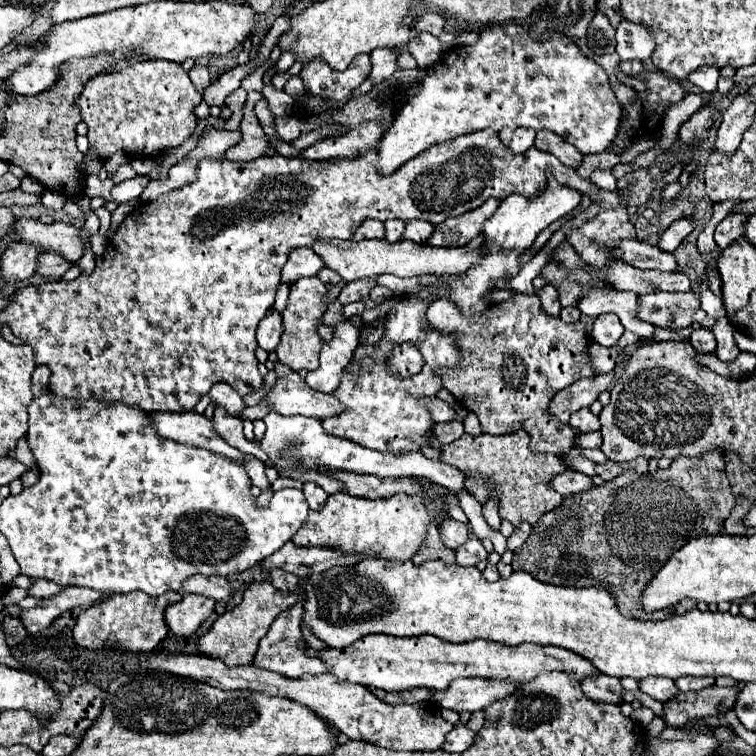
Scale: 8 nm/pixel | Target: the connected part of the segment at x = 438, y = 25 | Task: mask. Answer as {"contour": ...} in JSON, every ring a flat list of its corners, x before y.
{"contour":[[423,14,423,16,419,16,417,19,411,18,411,16,407,16,405,20,403,20,405,24,414,24,414,27,419,34,421,32,429,32,429,34,433,34,433,36,441,36,441,32,443,32,443,26,445,26,445,18,443,16,439,16,439,14]]}

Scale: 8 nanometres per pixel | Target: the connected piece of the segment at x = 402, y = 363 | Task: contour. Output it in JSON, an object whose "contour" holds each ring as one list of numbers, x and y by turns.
{"contour":[[401,344,389,356,387,366,401,376,411,376,421,370,423,358,421,358,421,352,413,344]]}

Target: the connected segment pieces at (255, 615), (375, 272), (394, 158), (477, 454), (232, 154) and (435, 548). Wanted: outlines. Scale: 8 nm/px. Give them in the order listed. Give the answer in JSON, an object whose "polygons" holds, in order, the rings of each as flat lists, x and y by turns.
{"polygons":[[[255,582,245,590,243,602,235,606,231,612,221,614,213,626,197,638,197,650,209,658,221,660,227,666,249,666,253,664,253,656,257,652,259,640,267,634,269,624,277,618,277,614,285,608,291,608,299,600,299,594,281,594,277,588,273,588,271,582]],[[481,236,473,238,467,246,461,248,431,248,425,244,415,244,409,240,401,240,395,244,389,244,387,240,361,240,361,242,319,242,313,246,313,250,323,258,323,262,339,272,339,276,345,282,353,282,359,278,369,278,369,276,379,276,379,274,393,274,401,278,411,278,419,274,435,274,435,276,445,276,445,274,461,274,477,258,481,258]],[[489,26,479,34,477,44,455,46,443,52,437,64,427,68,427,76,421,82,421,94,407,102,379,142,377,170,381,176,391,176,407,160,419,156,427,148,485,128,495,132,503,128,531,128,537,132,549,130,559,134,565,142,573,144,581,154,601,154,615,140,621,118,623,114,609,86,605,70,601,64,583,56,571,38,561,38,561,34,545,34,545,38,537,42,529,38,529,26]],[[515,430,505,436,463,434,459,440,443,446,441,460,459,472,465,472,465,490,481,504,497,496,499,516,503,520,509,520,515,528,519,528,521,522,535,526,543,514,555,510,563,502,563,496,551,488,551,480,567,468,561,456,533,452,529,444,531,436,525,434,525,430]],[[249,92,249,100,245,104,245,116,241,122,241,142,235,148,229,148,225,158,227,160,239,160,239,162,251,162,257,160,261,156,269,156,275,154,275,148,271,144,271,140,265,136,263,128,259,126,257,116,253,114,253,106,251,106,251,96,255,92]],[[429,524,427,528,427,534,425,534,425,540,423,544,419,546,419,550,413,554,411,562,413,564,423,564,427,560,445,560,445,562,455,562,455,552,449,550,441,540,439,540,439,528,437,524]]]}

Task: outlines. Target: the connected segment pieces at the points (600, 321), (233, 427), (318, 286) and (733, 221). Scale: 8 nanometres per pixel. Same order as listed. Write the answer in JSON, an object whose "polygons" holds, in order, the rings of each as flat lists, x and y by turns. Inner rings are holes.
{"polygons":[[[601,314,595,318,593,330,591,330,591,338,595,342,599,342,601,346,615,346,617,340,623,334,623,326,617,318,617,314]],[[215,410,213,416,213,430,233,448,245,452,245,454,253,454,257,456,266,466,273,466,273,463,268,459,267,454,263,450,259,450,257,442,249,442,243,436,243,422,235,416,225,414,225,410]],[[299,278,295,284,291,284,289,294,289,306,283,312,283,336,279,346,275,348,279,362,287,364,291,370,315,370,319,366,319,350,323,346,323,340,317,334,317,324,321,324,321,316,325,312,325,296,327,286,317,278]],[[727,214,727,218,723,218,717,228,715,228,715,242,721,250,725,250,731,242,735,242,737,238,741,238,743,232,743,220,745,216,741,214]]]}

